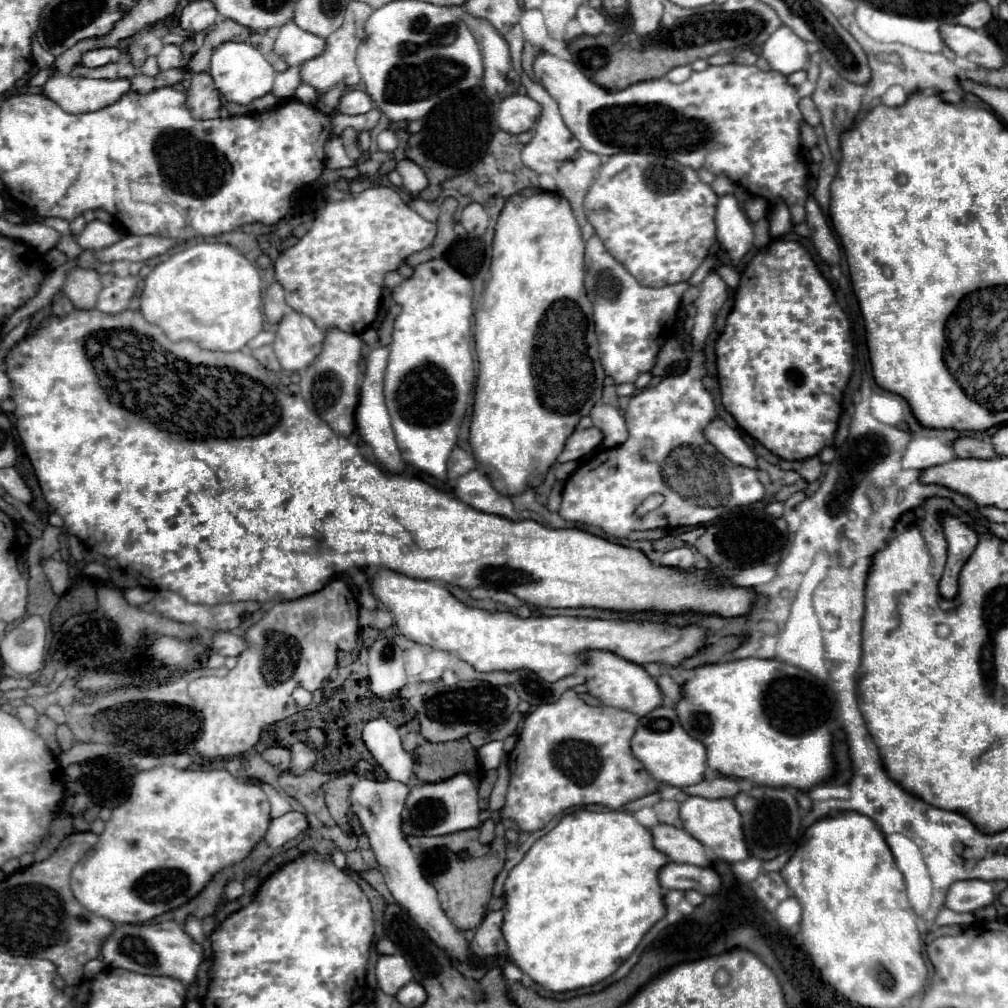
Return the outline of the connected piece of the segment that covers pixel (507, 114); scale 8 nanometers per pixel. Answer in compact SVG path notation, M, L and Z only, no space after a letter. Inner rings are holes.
M510 95L500 101L496 111L498 127L506 133L524 133L534 127L540 117L540 105L528 95Z

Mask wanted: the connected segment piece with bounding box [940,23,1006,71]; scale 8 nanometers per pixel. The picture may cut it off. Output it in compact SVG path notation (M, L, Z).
M942 23L940 33L946 45L958 57L966 57L982 69L996 71L1002 69L1006 63L1005 54L998 43L982 31L974 31L970 27L962 27L954 23Z

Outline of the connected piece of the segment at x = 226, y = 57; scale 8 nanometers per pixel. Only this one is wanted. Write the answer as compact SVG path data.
M224 43L212 55L210 75L212 75L218 91L224 95L226 101L248 105L250 101L272 91L276 71L264 59L264 55L256 47L252 47L250 43Z

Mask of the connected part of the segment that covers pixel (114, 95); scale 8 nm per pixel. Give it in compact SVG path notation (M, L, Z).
M54 75L42 85L42 95L52 99L68 113L88 113L116 103L124 93L130 91L128 85L130 79L112 81Z

